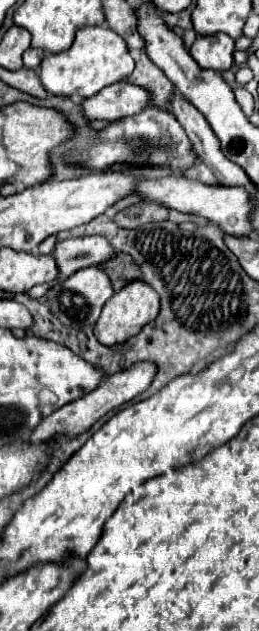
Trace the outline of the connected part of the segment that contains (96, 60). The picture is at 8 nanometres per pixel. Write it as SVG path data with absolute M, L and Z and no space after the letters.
M108 26L82 28L76 32L74 44L68 52L46 54L40 64L40 80L42 86L56 96L70 98L90 98L98 94L102 88L124 80L134 70L134 60L128 54L128 46L122 36L118 36Z

